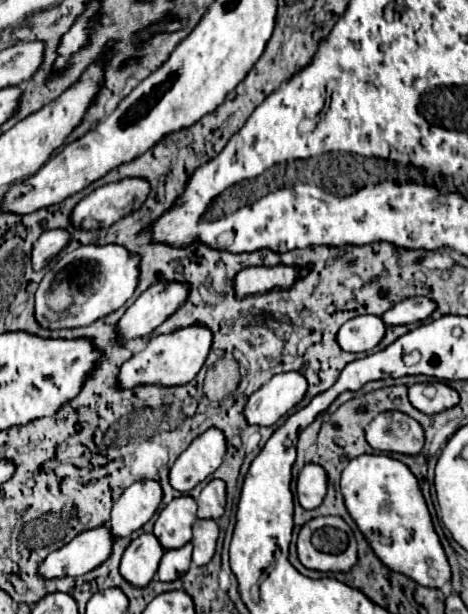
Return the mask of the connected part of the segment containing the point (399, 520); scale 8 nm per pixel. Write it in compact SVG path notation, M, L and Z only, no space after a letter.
M363 454L353 458L341 474L341 494L351 518L359 530L363 530L373 552L387 568L429 588L443 588L449 582L445 552L433 530L419 482L403 462L383 454Z

